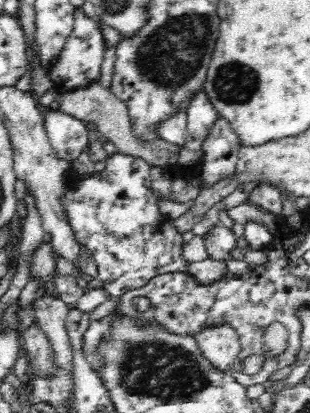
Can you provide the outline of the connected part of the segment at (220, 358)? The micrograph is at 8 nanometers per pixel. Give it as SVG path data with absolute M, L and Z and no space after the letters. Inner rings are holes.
M205 324L194 336L204 355L215 363L216 367L228 367L240 353L239 332L231 324Z

